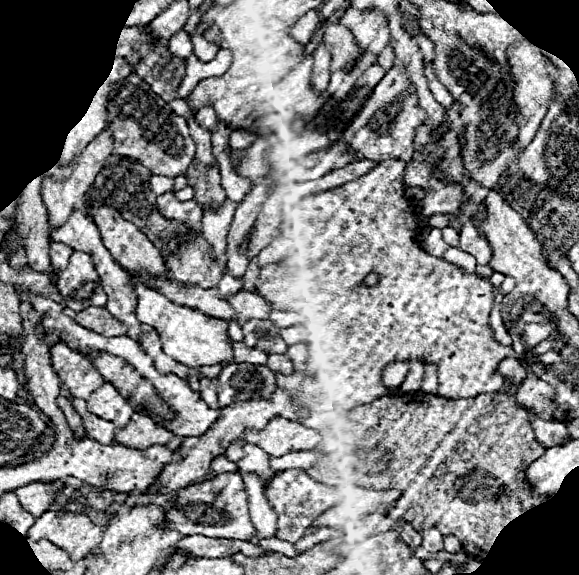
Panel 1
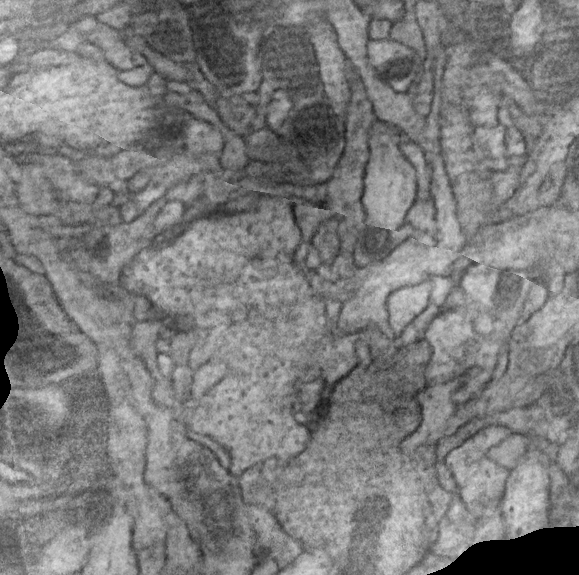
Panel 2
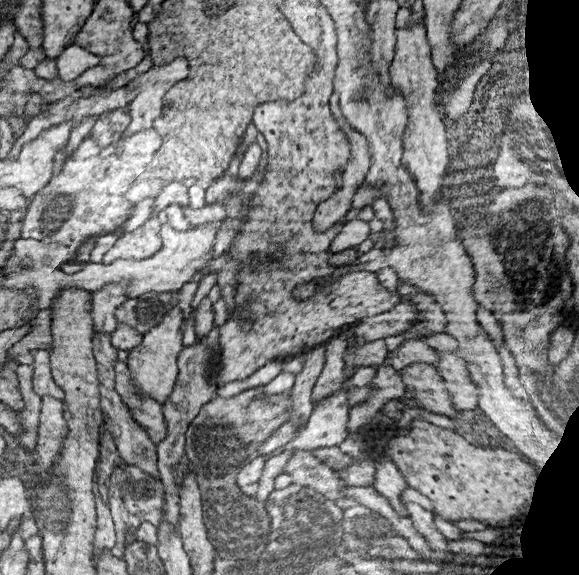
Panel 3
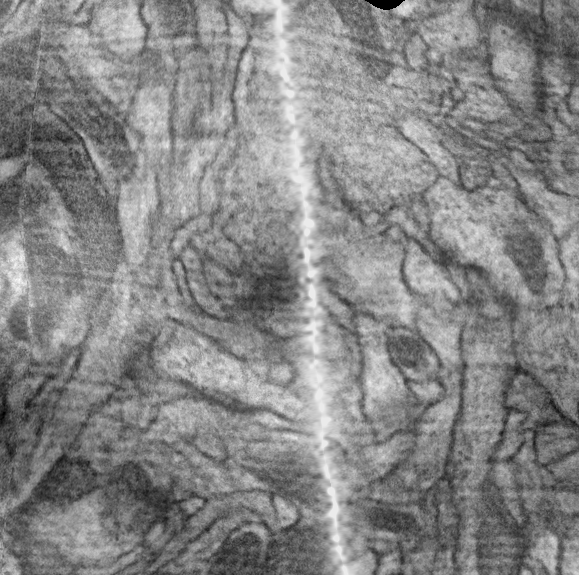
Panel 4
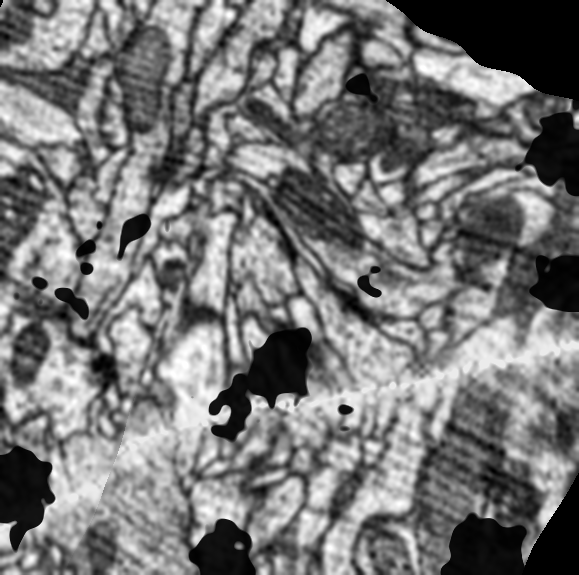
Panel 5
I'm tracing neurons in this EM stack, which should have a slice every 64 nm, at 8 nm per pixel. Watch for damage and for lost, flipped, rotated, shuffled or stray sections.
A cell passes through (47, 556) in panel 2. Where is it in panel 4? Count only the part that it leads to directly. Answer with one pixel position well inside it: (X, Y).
(105, 73)

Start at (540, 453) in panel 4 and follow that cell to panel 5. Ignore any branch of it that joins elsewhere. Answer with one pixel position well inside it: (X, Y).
(63, 164)

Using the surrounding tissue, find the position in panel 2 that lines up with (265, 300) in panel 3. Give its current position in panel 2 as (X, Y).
(262, 270)

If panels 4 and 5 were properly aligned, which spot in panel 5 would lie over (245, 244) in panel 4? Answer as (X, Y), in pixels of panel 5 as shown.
(290, 434)

